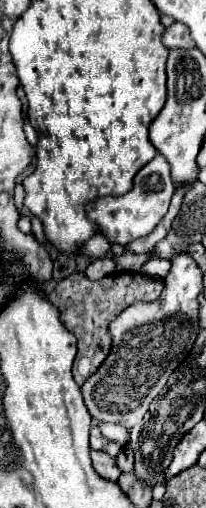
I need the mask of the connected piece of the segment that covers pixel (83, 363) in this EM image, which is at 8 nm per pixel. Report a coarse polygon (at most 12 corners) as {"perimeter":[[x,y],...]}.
{"perimeter":[[115,272],[61,280],[47,300],[77,338],[79,386],[111,350],[109,322],[157,300],[161,278]]}

